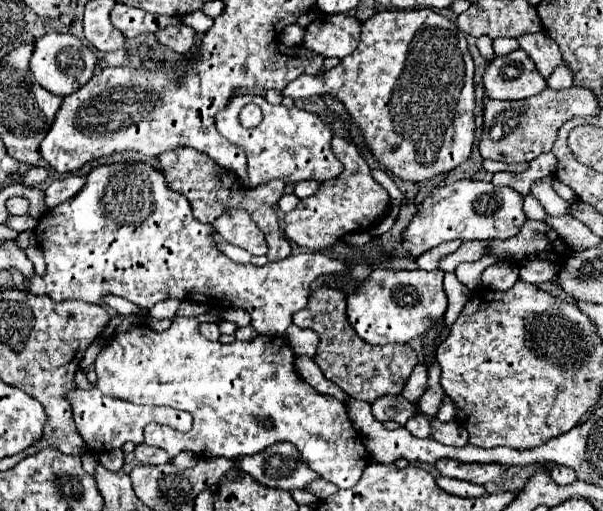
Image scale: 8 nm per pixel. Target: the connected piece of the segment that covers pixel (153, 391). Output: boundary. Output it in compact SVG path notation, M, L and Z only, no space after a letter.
M175 317L171 327L161 333L151 331L147 325L135 325L129 331L117 333L95 359L97 387L105 395L141 405L169 405L173 409L191 413L193 429L189 433L149 423L145 427L145 443L165 449L169 457L175 457L181 451L193 451L199 457L239 459L261 453L269 445L289 441L299 449L303 461L307 461L307 465L323 479L341 489L353 487L369 463L363 439L351 425L343 403L317 393L295 373L295 353L287 341L283 341L283 337L257 335L251 341L233 341L225 345L205 339L199 333L199 325L201 323L195 317Z

